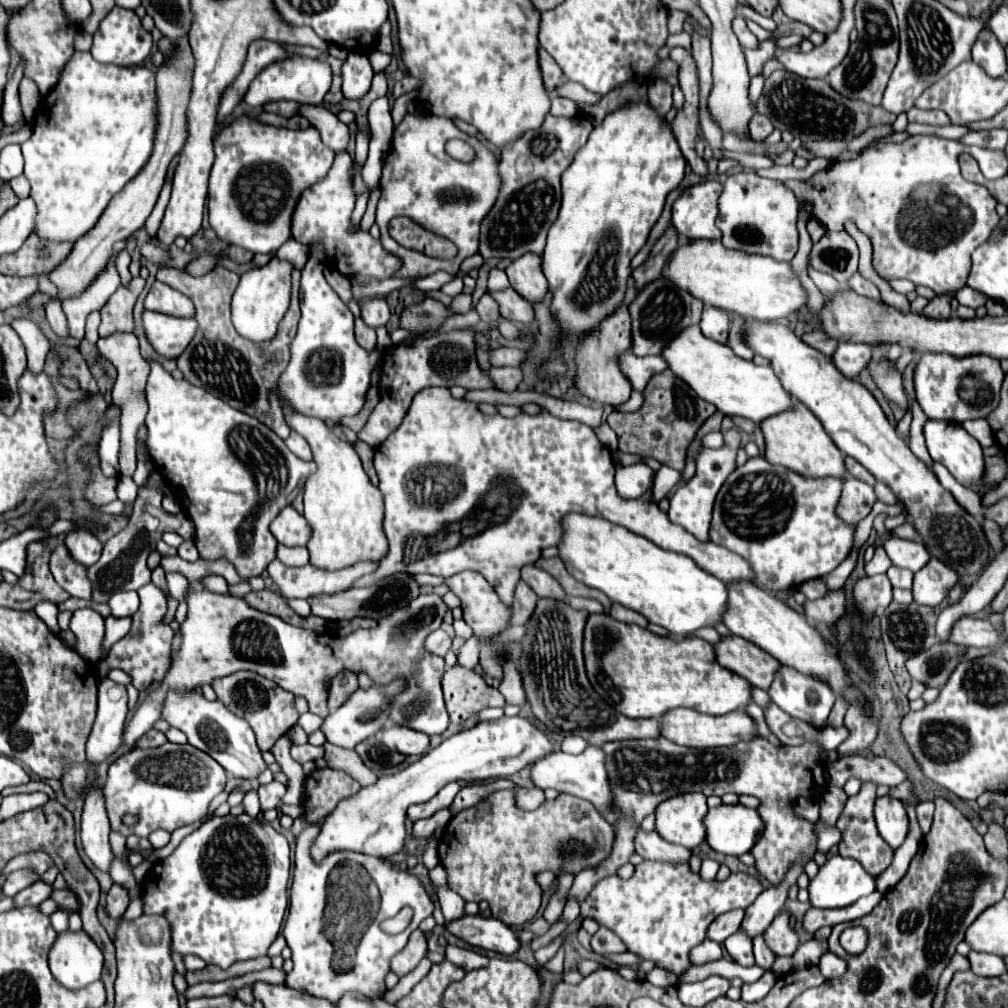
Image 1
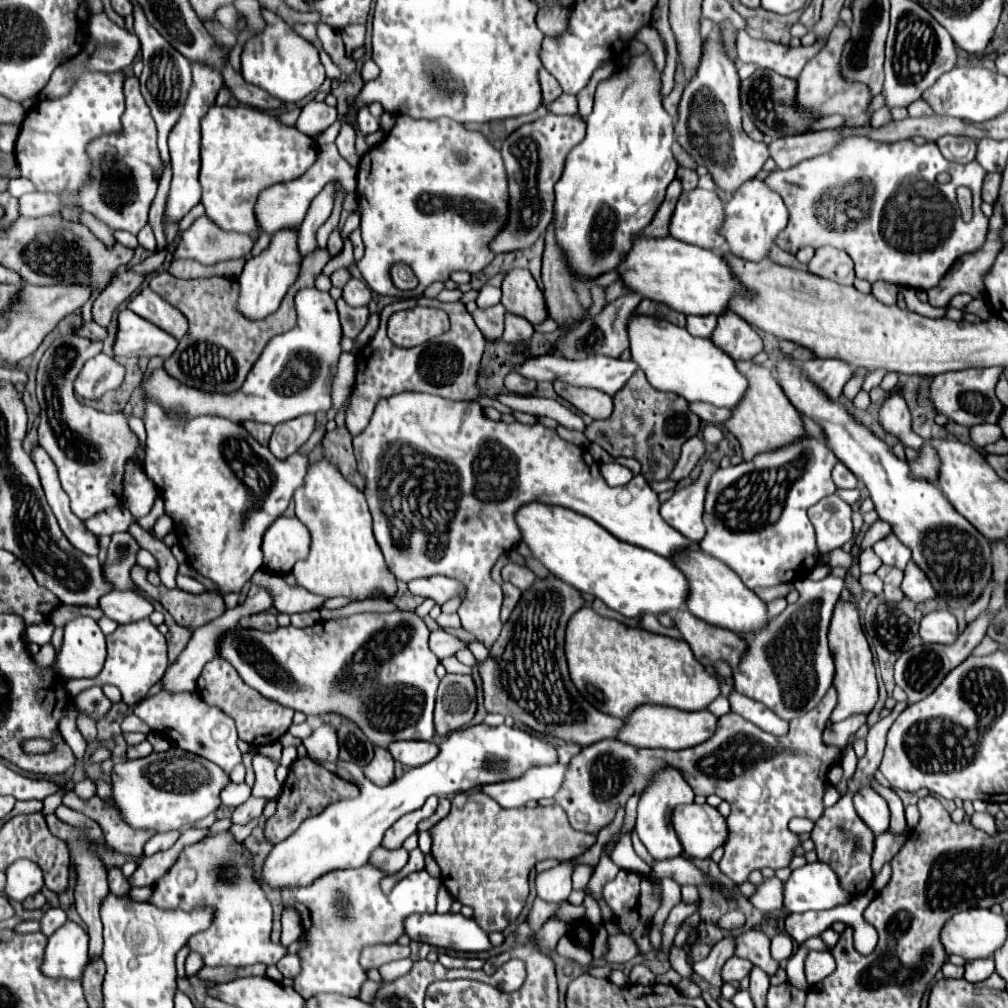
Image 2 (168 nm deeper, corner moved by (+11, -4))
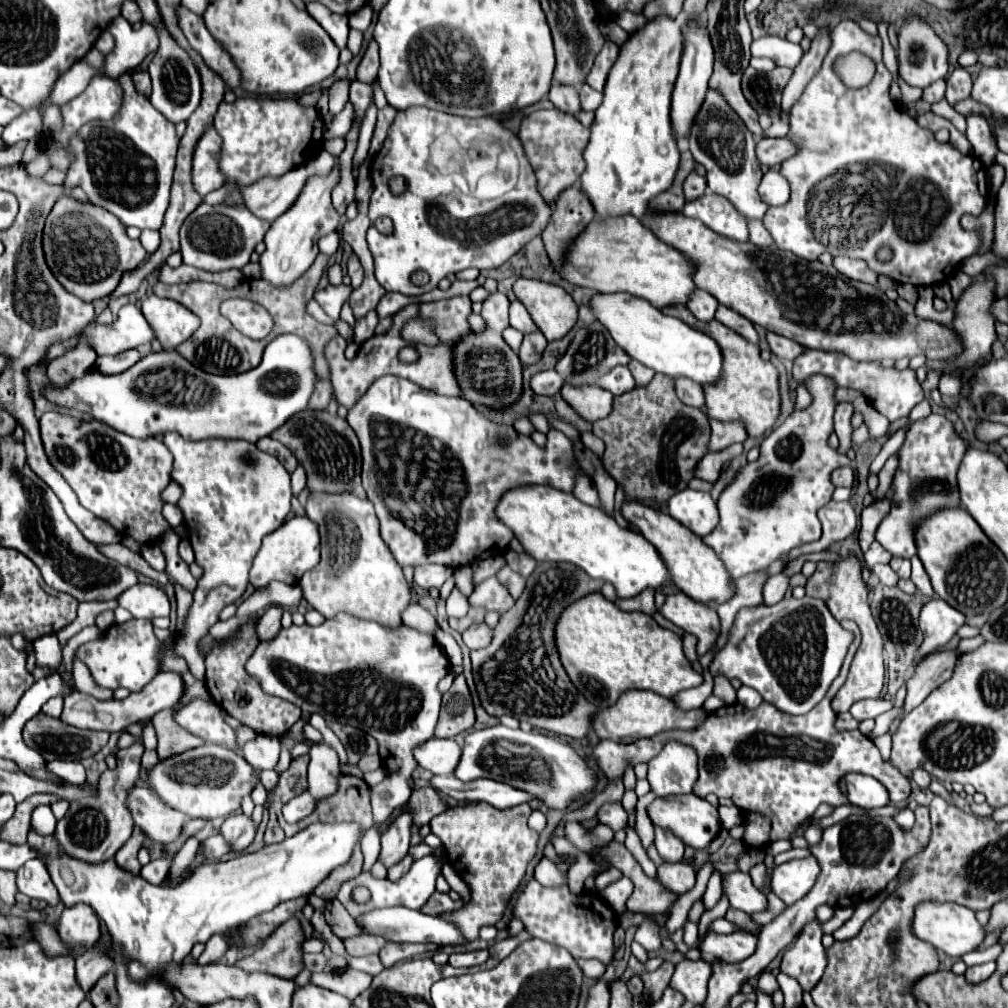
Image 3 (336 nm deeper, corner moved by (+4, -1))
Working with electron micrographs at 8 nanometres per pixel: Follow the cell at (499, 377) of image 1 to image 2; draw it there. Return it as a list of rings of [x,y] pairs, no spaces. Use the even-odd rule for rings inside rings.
[[[511,372],[511,374],[505,378],[505,386],[507,386],[507,390],[513,392],[513,394],[531,394],[531,392],[535,392],[537,382],[535,382],[535,380],[529,380],[529,378],[525,378],[525,376],[517,374],[517,372]]]

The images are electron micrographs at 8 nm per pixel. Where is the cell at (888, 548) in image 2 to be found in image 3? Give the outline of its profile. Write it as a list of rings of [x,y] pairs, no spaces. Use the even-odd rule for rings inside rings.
[[[928,415],[926,419],[920,419],[910,425],[906,433],[906,441],[900,455],[900,465],[894,473],[894,499],[896,507],[890,509],[890,513],[884,517],[876,531],[876,541],[892,553],[892,557],[904,557],[912,559],[916,555],[914,545],[914,523],[918,523],[918,517],[932,513],[936,507],[944,505],[960,505],[958,495],[958,483],[956,483],[956,471],[964,457],[964,443],[956,435],[952,423],[942,415]]]

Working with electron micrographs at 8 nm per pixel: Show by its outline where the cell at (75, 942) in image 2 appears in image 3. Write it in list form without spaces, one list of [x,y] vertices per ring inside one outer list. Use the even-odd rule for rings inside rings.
[[[82,903],[64,909],[56,929],[62,943],[66,943],[70,951],[82,951],[86,947],[92,947],[100,939],[98,917],[90,907],[84,907]]]

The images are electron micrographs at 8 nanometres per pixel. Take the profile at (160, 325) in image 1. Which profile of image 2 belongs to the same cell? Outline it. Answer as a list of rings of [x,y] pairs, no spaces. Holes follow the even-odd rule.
[[[131,310],[119,312],[119,324],[117,324],[117,336],[113,344],[115,356],[133,356],[133,358],[153,358],[153,356],[171,356],[177,348],[177,340],[157,328],[155,324],[147,322],[145,318],[137,316]]]

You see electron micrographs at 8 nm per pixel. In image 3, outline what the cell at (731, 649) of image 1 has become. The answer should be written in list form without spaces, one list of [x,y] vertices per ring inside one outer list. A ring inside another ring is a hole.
[[[674,593],[666,597],[660,613],[670,619],[676,627],[692,633],[698,639],[698,653],[704,655],[710,651],[720,635],[720,617],[718,613],[704,605],[696,603],[684,593]]]

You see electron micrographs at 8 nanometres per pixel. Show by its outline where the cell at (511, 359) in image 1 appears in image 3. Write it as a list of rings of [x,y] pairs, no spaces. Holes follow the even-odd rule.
[[[614,367],[610,369],[606,375],[602,375],[602,379],[598,379],[598,387],[610,391],[612,395],[622,395],[630,389],[634,389],[634,377],[630,373],[628,367]]]

